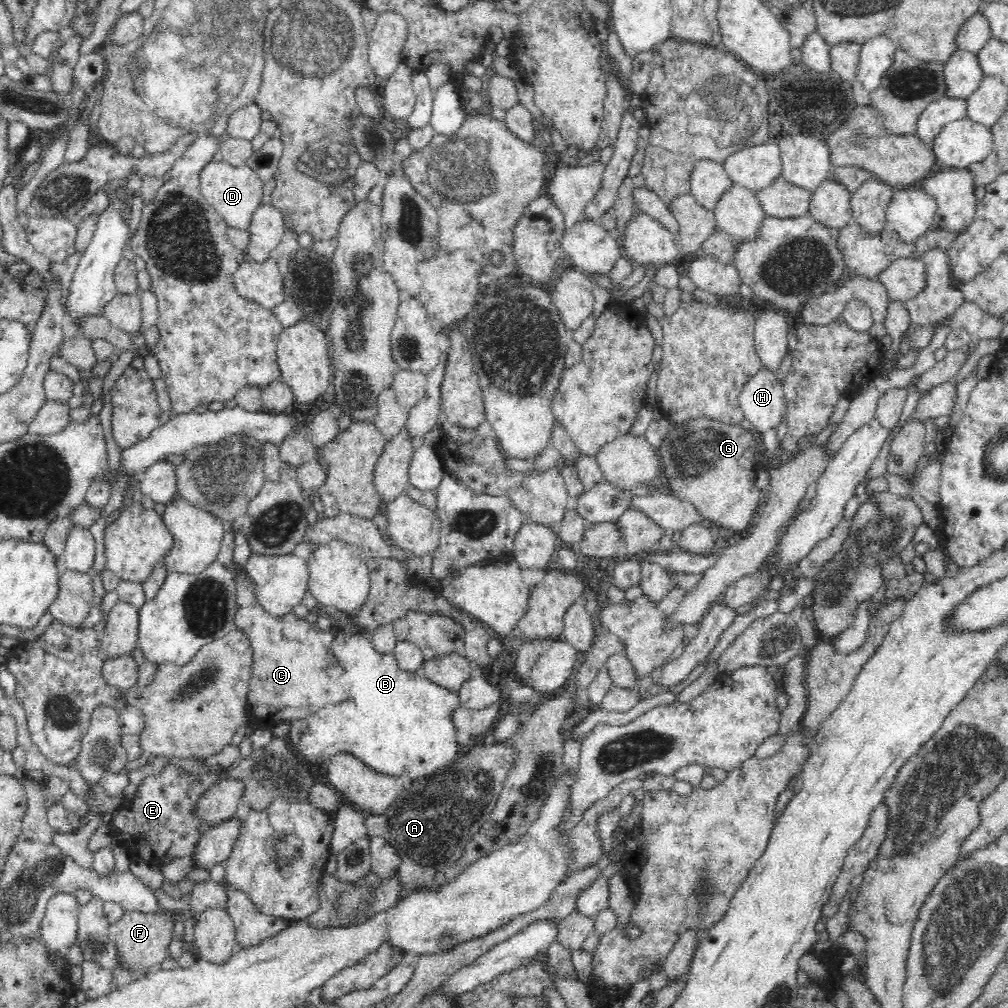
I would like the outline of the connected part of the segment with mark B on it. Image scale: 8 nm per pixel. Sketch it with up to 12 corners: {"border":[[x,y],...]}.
{"border":[[369,634],[332,652],[348,698],[289,722],[308,762],[412,780],[460,756],[457,691]]}

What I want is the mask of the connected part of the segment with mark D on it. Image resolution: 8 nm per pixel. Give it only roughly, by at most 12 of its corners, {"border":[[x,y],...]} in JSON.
{"border":[[210,160],[200,190],[228,226],[248,230],[264,182],[246,164]]}

